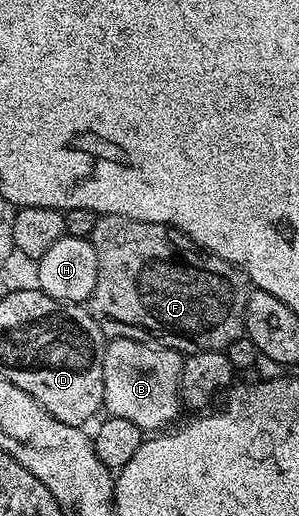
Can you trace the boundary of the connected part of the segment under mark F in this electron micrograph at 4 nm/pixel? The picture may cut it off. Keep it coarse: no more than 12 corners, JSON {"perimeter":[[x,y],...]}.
{"perimeter":[[101,215],[104,336],[226,352],[240,267],[165,223]]}

